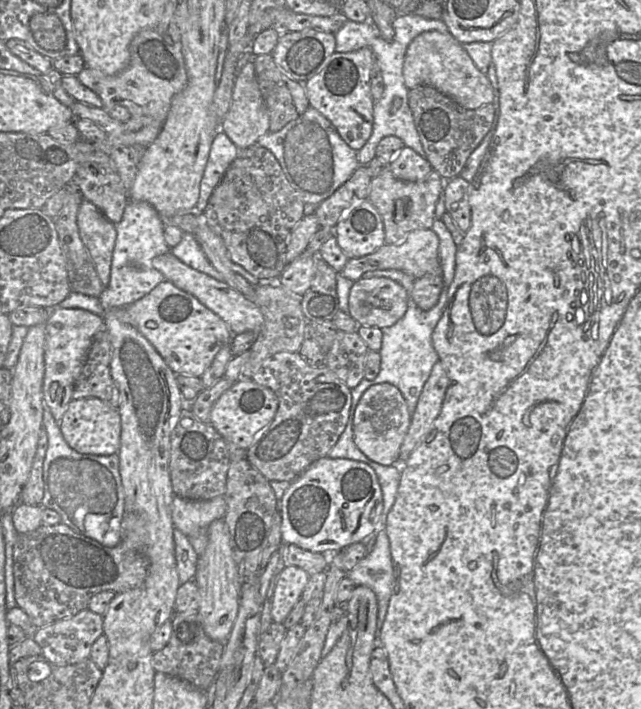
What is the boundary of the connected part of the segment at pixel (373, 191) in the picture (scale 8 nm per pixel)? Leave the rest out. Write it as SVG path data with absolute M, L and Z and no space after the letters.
M390 170L370 181L368 200L380 213L385 231L385 244L402 241L414 230L431 229L435 220L435 206L443 193L445 180L432 171L420 181L408 182L396 178Z

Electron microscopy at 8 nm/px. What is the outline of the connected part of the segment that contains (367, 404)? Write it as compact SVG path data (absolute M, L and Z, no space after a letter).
M389 383L369 387L353 414L353 440L370 460L381 465L398 465L400 448L409 429L411 414L399 389Z

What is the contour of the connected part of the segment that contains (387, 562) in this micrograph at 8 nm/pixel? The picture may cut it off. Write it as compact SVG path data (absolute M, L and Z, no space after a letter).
M379 531L373 537L369 552L347 576L356 586L367 586L375 593L378 601L379 631L387 614L395 580L389 538L385 531Z

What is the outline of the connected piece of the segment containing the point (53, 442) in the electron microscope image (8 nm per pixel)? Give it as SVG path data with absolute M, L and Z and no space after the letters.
M48 409L43 415L48 446L43 462L44 496L40 508L56 511L61 523L104 546L116 547L123 541L122 517L125 491L117 454L97 456L81 454L71 448L61 433L59 422Z

